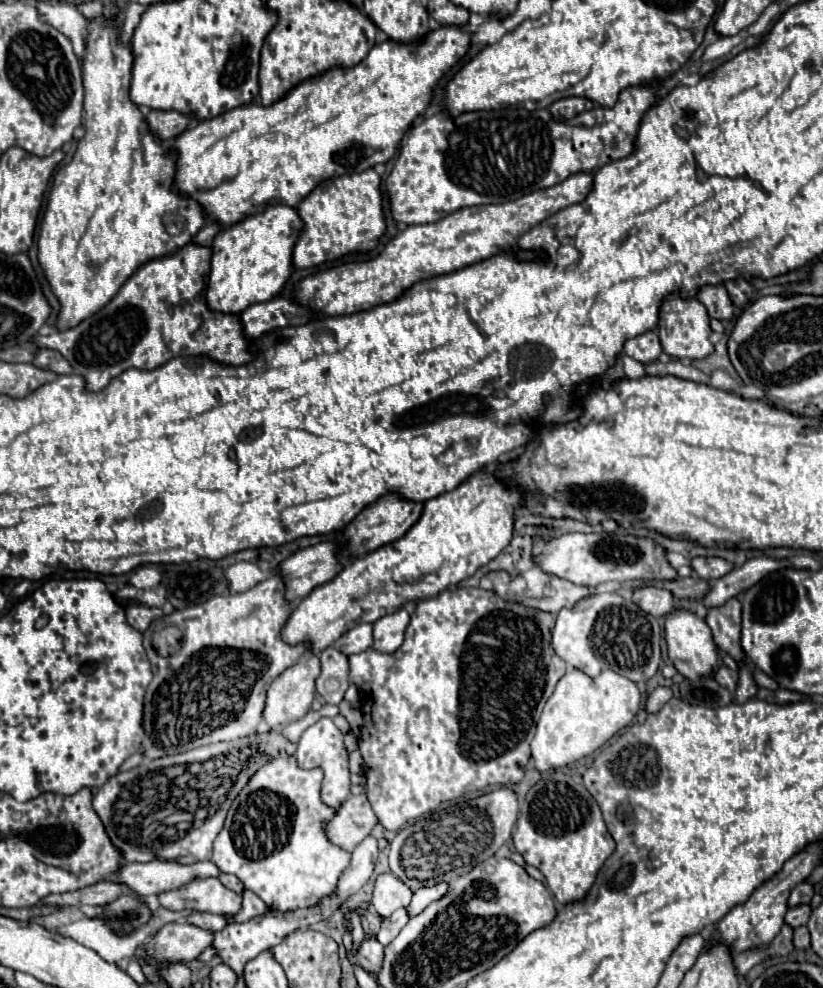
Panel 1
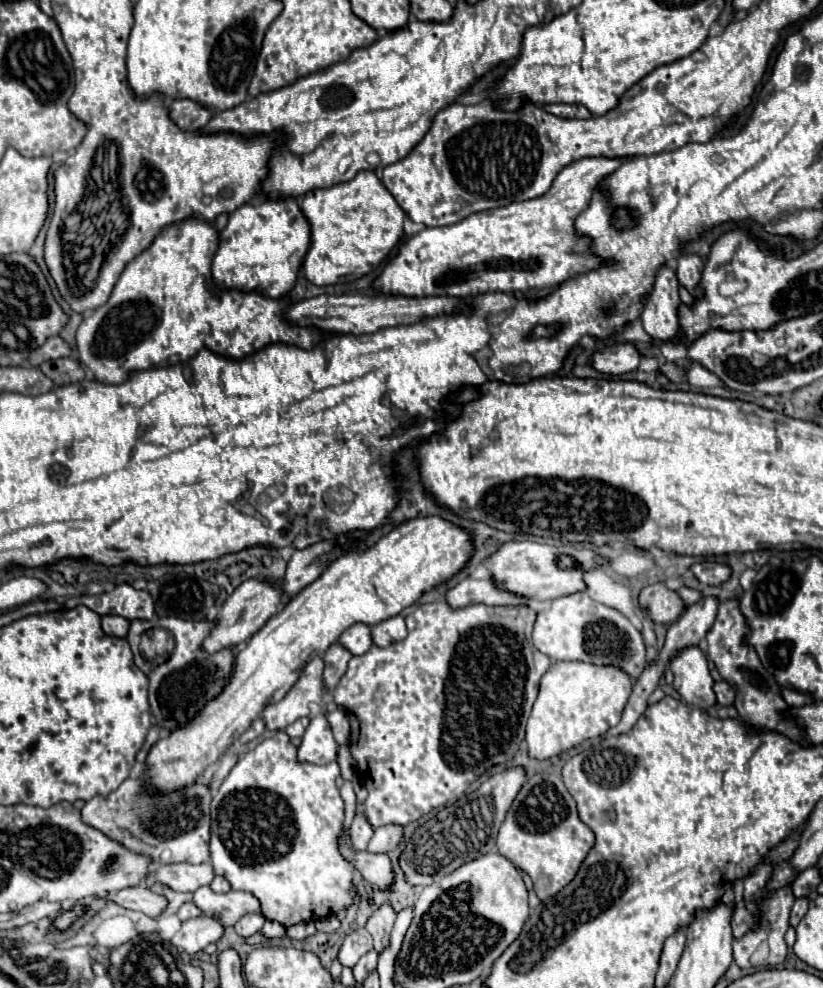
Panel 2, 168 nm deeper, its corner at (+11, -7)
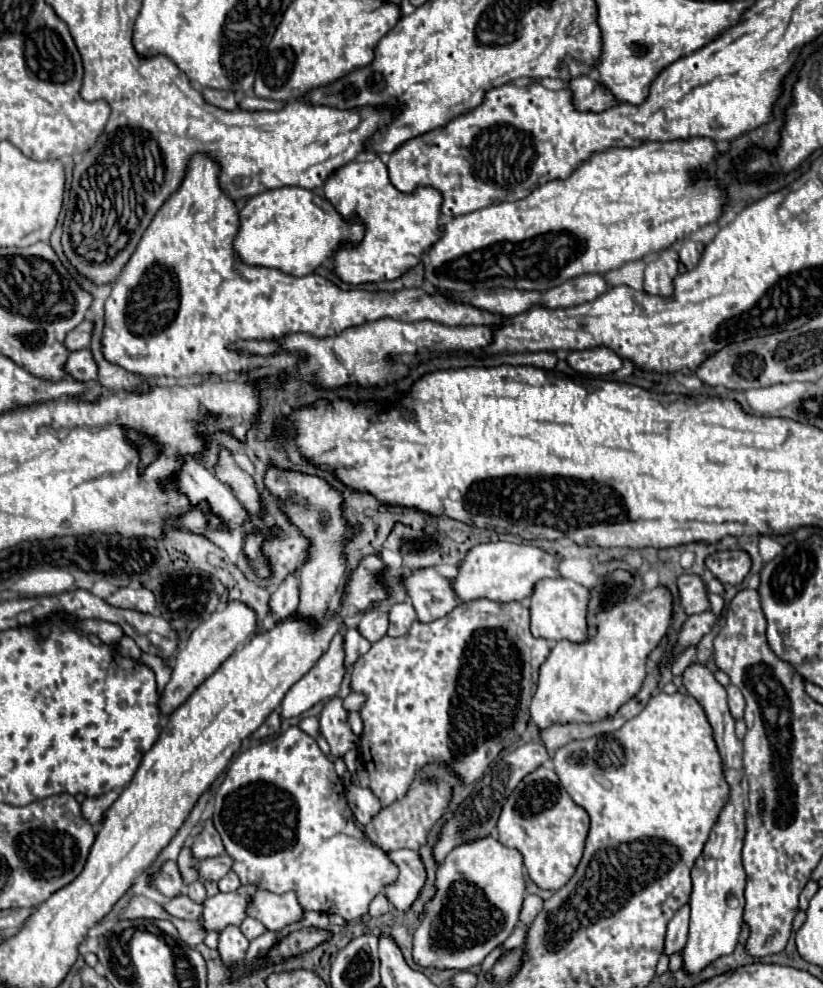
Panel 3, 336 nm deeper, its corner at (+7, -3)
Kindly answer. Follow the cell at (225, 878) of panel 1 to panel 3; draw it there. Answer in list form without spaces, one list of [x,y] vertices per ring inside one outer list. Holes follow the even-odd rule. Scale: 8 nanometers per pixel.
[[[229,872],[227,876],[223,876],[219,880],[219,890],[221,892],[235,892],[239,886],[241,886],[241,882],[239,882],[239,878],[237,878],[235,872]]]

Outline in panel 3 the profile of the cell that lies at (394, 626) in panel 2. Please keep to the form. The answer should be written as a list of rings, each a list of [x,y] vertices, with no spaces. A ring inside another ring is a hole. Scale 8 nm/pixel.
[[[407,602],[395,604],[389,610],[389,636],[403,636],[405,632],[409,632],[411,624],[417,620],[415,608]]]

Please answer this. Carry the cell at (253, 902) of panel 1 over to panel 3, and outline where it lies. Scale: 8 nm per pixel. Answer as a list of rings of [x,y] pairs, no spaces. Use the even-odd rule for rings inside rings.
[[[245,918],[243,924],[241,924],[241,932],[247,936],[247,940],[255,940],[257,936],[265,934],[267,928],[259,920],[255,920],[255,918]]]

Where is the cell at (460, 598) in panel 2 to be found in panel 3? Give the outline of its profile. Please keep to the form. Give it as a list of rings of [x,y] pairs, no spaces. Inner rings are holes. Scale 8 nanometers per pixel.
[[[419,568],[401,576],[407,598],[417,610],[419,622],[433,622],[443,618],[457,606],[453,582],[439,576],[433,568]]]

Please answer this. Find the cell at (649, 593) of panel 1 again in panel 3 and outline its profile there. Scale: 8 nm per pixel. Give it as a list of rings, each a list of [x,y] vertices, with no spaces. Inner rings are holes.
[[[681,576],[677,580],[679,594],[681,594],[681,604],[685,606],[685,612],[691,614],[701,614],[711,610],[711,602],[707,598],[707,586],[701,580],[701,576]]]

